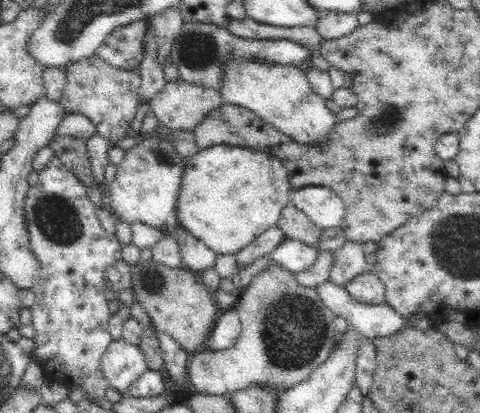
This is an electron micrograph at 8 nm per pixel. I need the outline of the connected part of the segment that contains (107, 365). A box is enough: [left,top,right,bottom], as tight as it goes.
[100,338,148,393]

